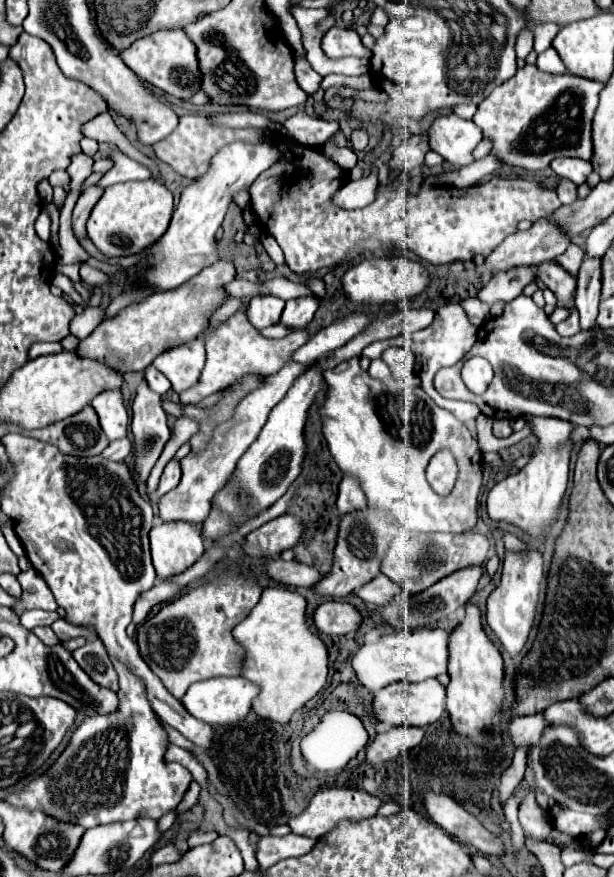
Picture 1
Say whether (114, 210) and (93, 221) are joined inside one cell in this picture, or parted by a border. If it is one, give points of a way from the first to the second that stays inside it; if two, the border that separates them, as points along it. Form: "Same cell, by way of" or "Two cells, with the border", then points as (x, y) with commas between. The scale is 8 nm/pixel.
Same cell, by way of (95, 228), (91, 223)

